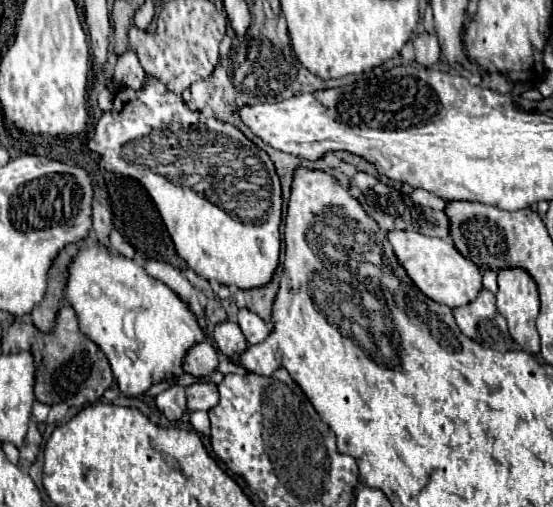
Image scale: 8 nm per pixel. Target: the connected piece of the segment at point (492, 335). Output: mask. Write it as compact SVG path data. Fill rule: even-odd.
M482 289L476 301L454 309L454 319L466 337L488 349L510 351L516 345L508 333L506 319L496 309L494 293L488 289Z

